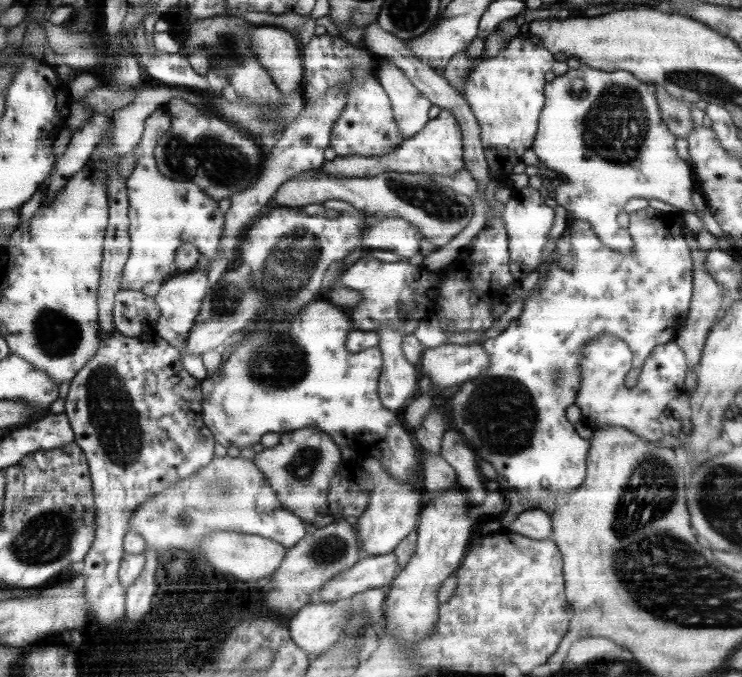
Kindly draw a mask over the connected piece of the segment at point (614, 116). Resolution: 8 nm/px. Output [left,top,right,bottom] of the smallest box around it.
[532,65,696,253]

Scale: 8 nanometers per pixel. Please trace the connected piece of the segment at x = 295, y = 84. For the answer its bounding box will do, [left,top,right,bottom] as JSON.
[249,26,303,96]

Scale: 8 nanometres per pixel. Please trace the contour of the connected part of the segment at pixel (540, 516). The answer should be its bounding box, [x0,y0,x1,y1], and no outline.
[503,508,553,540]

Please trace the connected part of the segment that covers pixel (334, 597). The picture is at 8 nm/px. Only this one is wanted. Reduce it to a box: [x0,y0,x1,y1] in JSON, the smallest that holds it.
[315,552,400,602]

